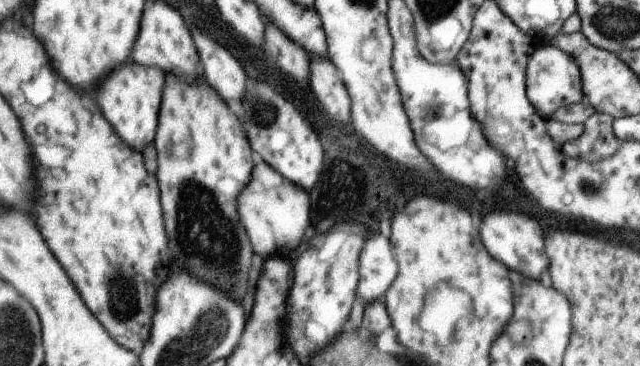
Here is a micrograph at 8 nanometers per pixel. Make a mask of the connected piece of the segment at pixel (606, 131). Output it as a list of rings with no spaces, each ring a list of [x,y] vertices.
[[[594,113],[584,122],[584,134],[568,144],[562,144],[560,154],[568,158],[578,158],[587,163],[611,157],[622,144],[612,132],[612,116]]]

